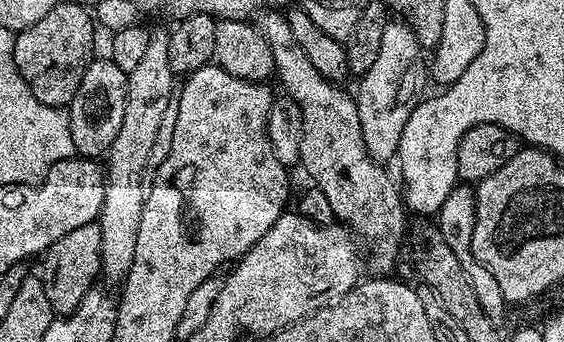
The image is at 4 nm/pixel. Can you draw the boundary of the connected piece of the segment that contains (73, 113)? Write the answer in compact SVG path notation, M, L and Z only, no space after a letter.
M92 59L83 72L81 86L77 86L77 94L71 99L66 113L71 131L71 146L83 158L106 157L113 146L113 138L117 138L117 130L121 130L121 121L125 119L127 73L111 59L99 59Z

